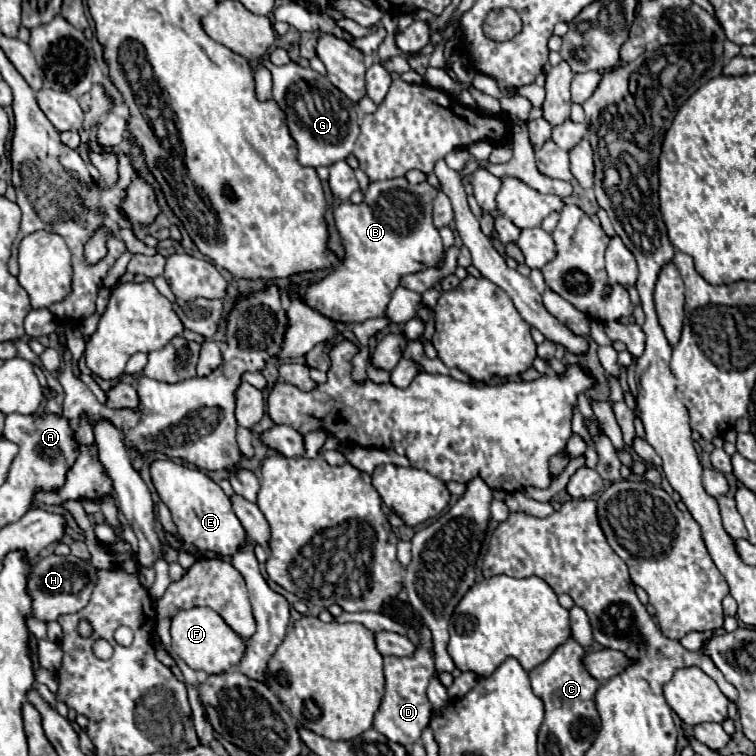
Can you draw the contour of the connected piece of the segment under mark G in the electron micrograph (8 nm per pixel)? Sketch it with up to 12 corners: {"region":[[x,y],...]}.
{"region":[[296,62],[274,66],[302,166],[350,156],[356,104]]}

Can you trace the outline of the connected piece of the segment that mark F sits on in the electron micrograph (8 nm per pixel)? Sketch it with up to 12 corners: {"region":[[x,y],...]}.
{"region":[[212,608],[172,618],[172,650],[192,668],[222,674],[244,642]]}

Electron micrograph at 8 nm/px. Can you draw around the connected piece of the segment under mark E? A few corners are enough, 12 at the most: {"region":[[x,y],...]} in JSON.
{"region":[[150,464],[178,534],[234,554],[246,540],[230,498],[202,470]]}

